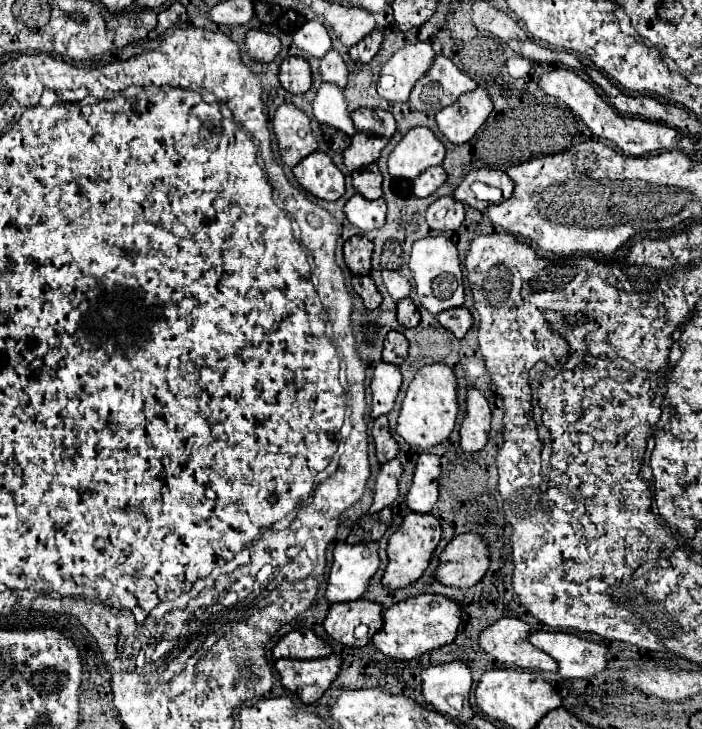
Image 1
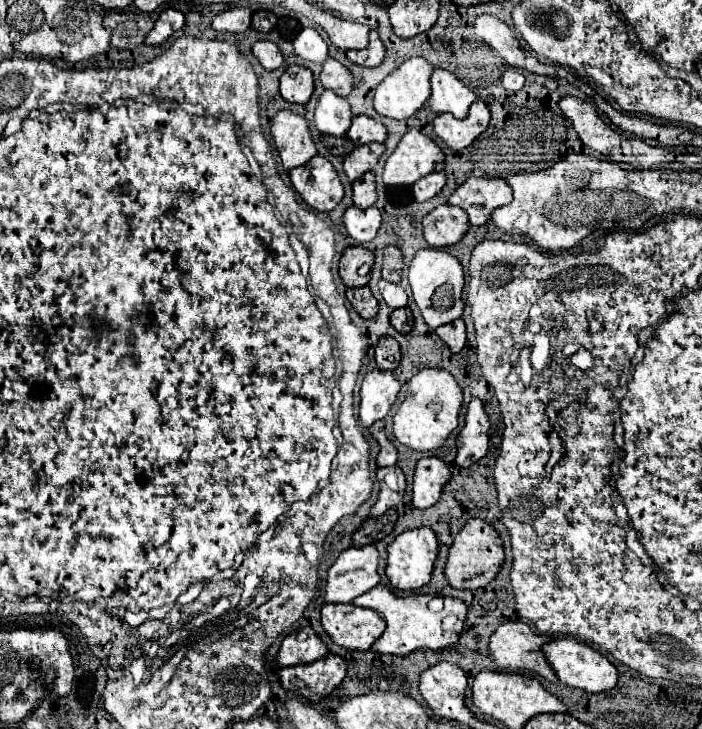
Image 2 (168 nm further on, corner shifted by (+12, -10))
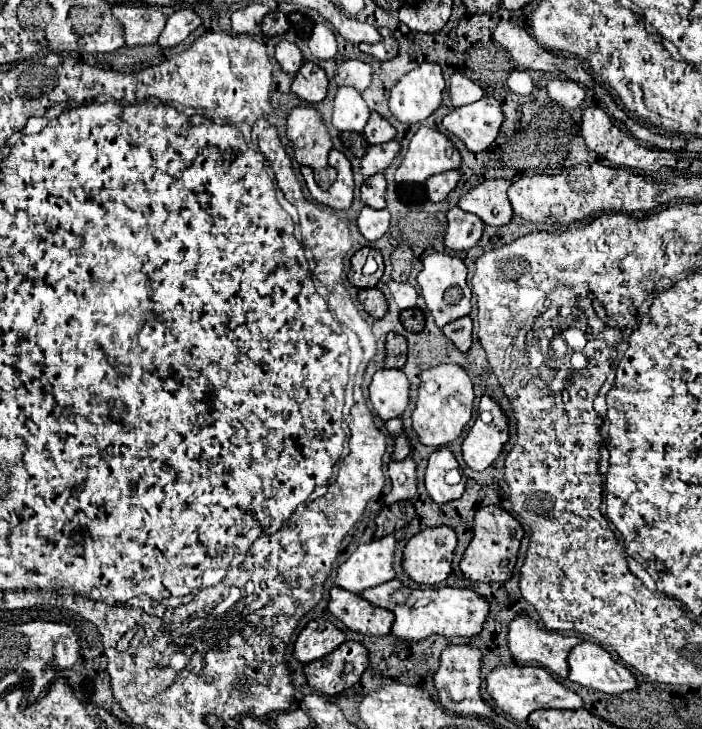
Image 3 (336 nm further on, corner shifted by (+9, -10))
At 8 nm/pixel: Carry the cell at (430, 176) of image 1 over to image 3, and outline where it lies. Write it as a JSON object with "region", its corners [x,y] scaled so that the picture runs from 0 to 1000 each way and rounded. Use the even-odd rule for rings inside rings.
{"region":[[[642,233],[637,239],[623,239],[617,244],[608,244],[605,255],[608,255],[608,269],[614,277],[628,277],[640,269],[640,263],[651,255],[654,250],[654,236]]]}

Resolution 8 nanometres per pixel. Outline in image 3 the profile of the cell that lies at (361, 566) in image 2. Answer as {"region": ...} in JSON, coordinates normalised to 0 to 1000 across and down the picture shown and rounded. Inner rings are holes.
{"region":[[[546,735],[526,746],[514,746],[480,782],[477,804],[511,815],[537,801],[563,793],[560,785],[563,735]]]}

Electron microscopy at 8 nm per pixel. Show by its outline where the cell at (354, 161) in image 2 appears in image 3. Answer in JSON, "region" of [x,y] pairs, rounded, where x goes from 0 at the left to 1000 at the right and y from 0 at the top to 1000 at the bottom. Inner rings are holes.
{"region":[[[563,192],[528,200],[514,219],[514,239],[526,244],[537,236],[546,236],[557,225],[557,219],[566,214],[566,209],[568,209],[568,198]]]}

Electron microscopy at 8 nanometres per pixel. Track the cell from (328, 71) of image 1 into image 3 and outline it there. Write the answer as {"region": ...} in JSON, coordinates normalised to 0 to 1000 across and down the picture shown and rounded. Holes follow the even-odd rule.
{"region":[[[489,82],[477,102],[480,118],[500,118],[517,126],[528,115],[528,93],[514,82]]]}

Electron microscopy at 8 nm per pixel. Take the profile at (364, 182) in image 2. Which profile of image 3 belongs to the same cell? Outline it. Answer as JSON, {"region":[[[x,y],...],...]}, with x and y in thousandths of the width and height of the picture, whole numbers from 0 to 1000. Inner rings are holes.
{"region":[[[543,236],[517,250],[514,277],[528,285],[548,285],[548,244]]]}

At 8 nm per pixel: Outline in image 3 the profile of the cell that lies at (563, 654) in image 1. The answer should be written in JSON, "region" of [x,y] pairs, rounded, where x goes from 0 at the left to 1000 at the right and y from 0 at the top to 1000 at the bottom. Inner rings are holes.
{"region":[[[828,881],[811,894],[811,933],[862,952],[885,952],[902,947],[907,938],[902,925],[887,911],[876,908],[865,892],[859,892],[853,883],[845,881]]]}

